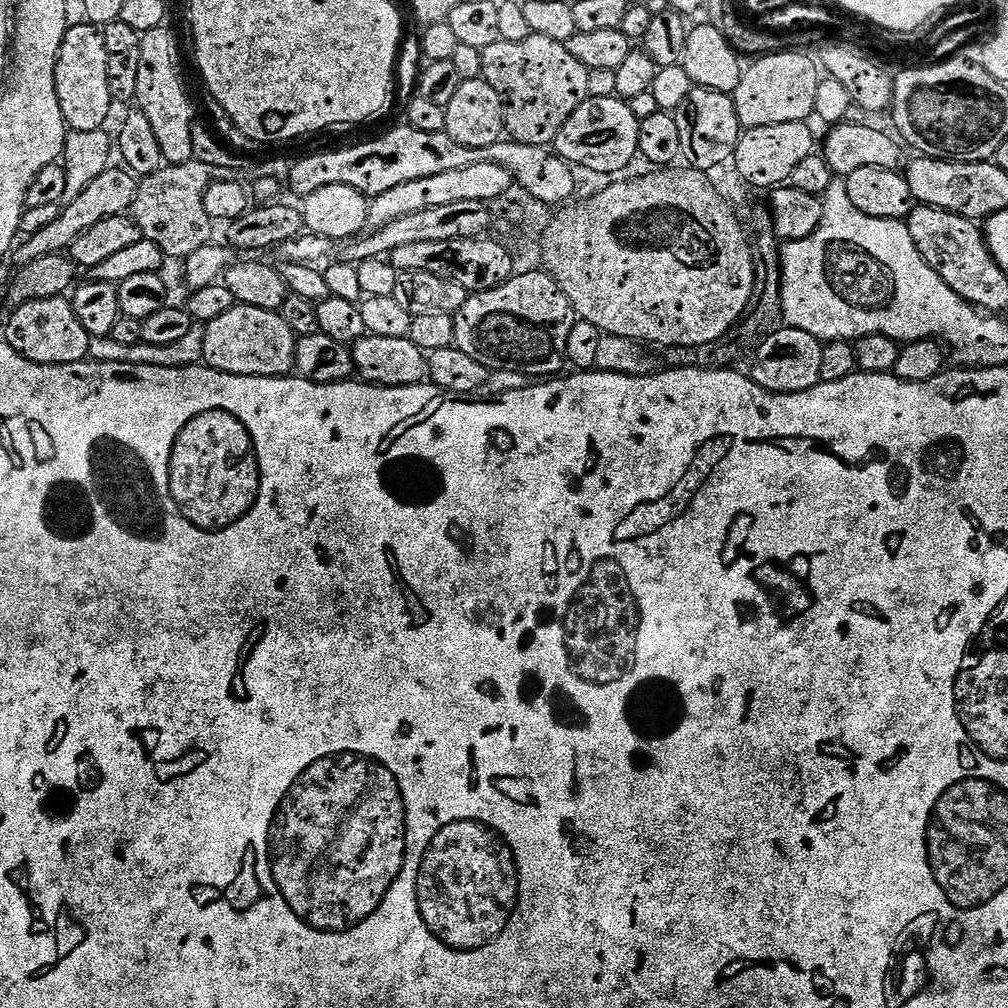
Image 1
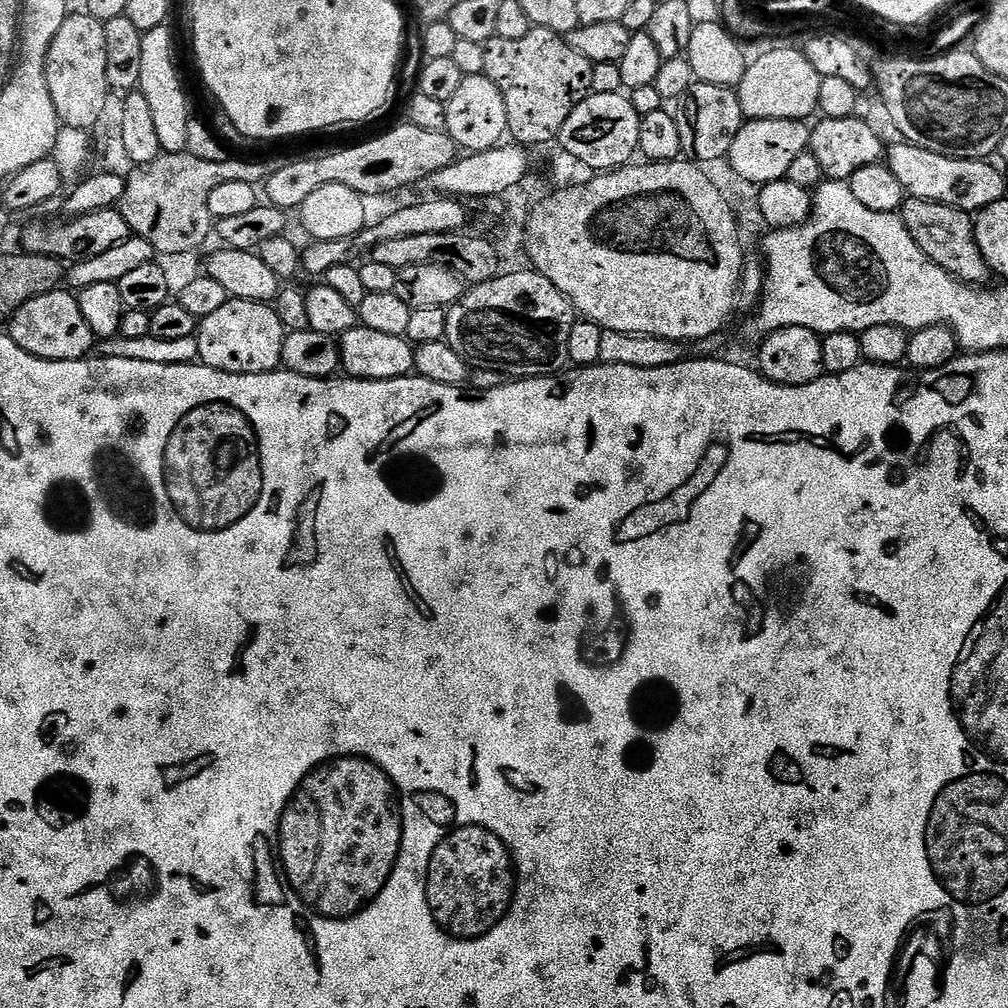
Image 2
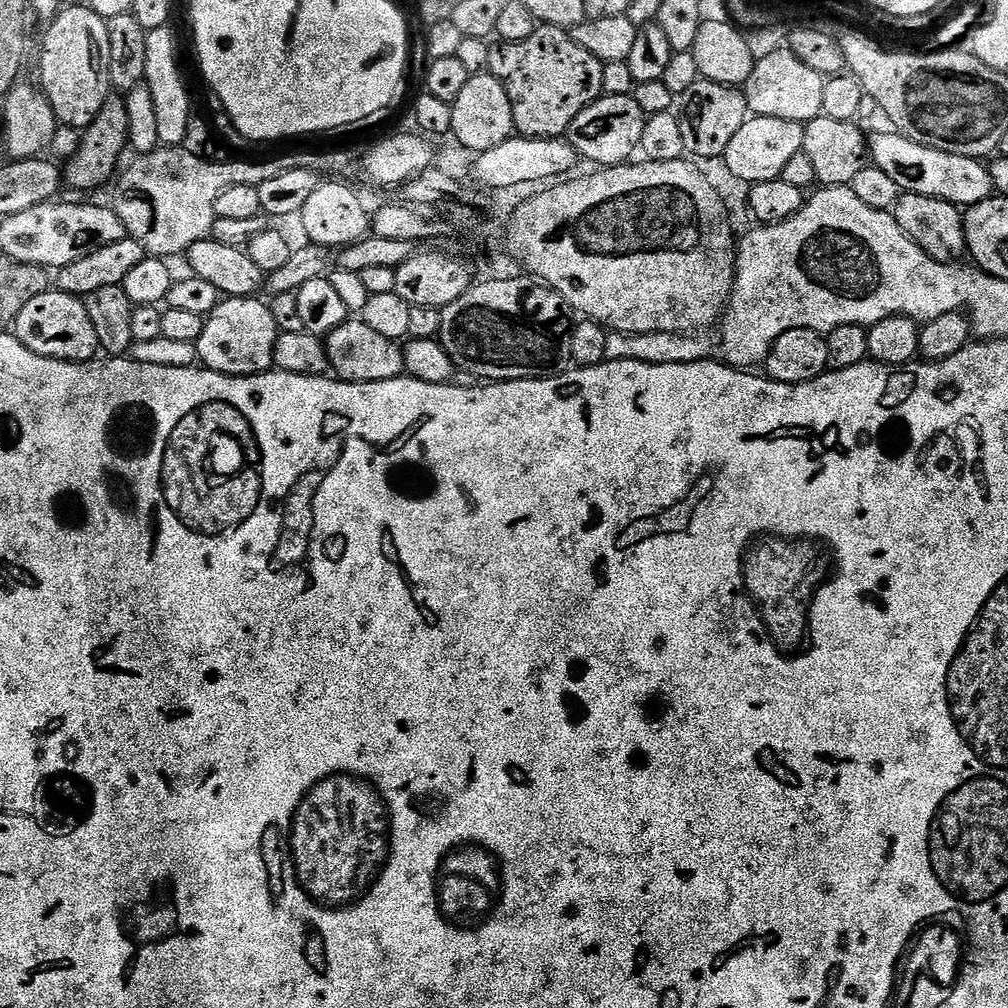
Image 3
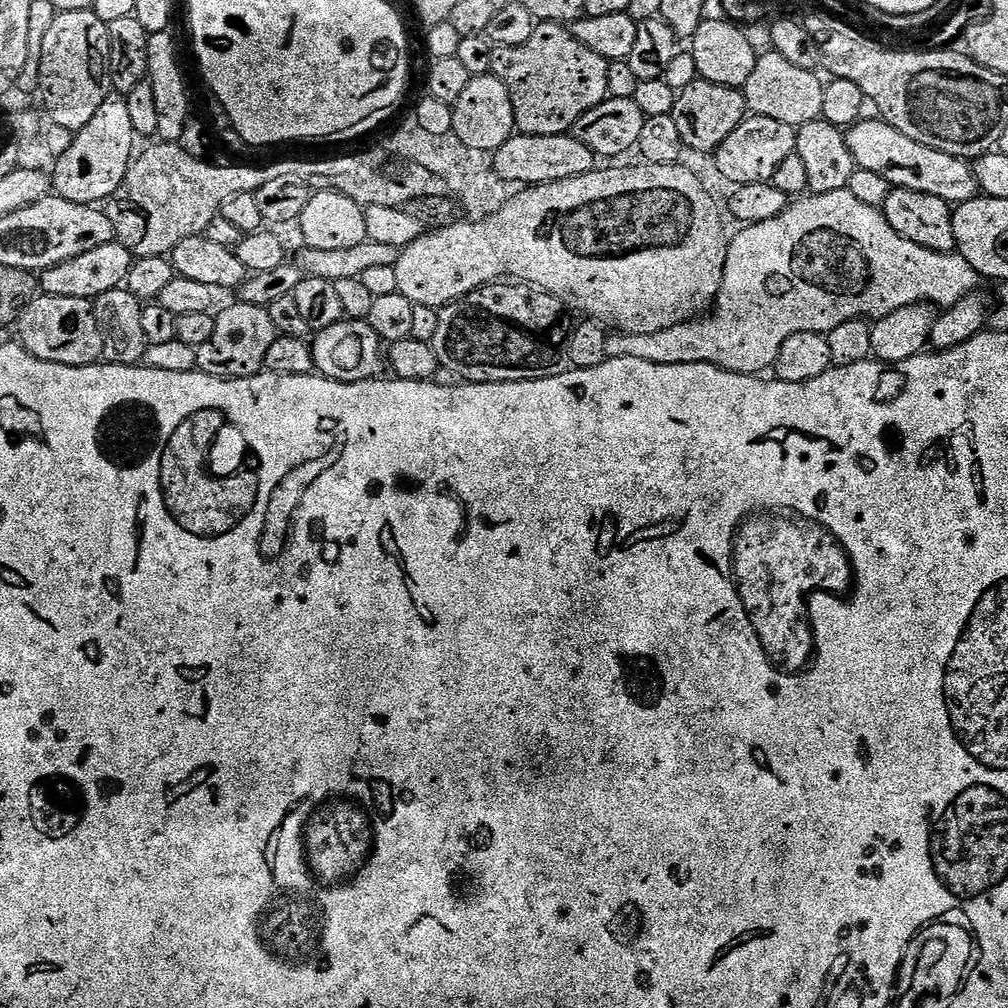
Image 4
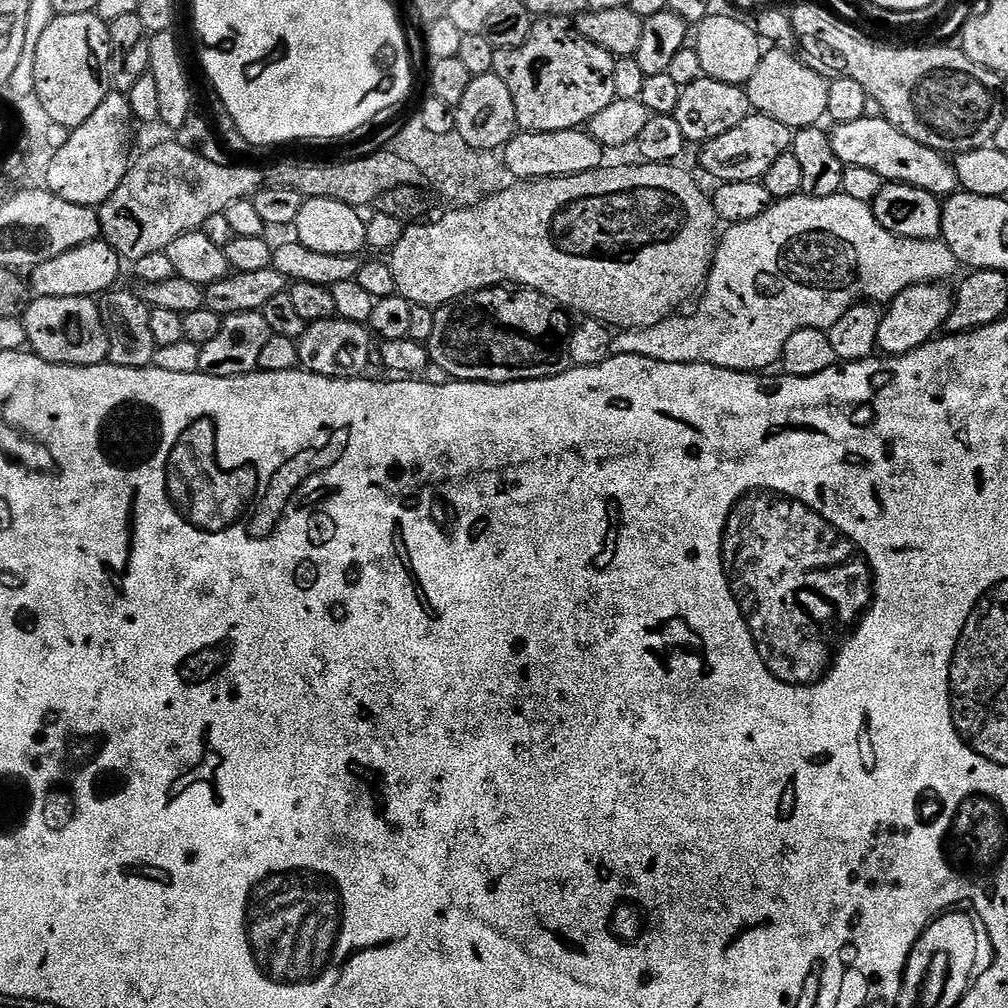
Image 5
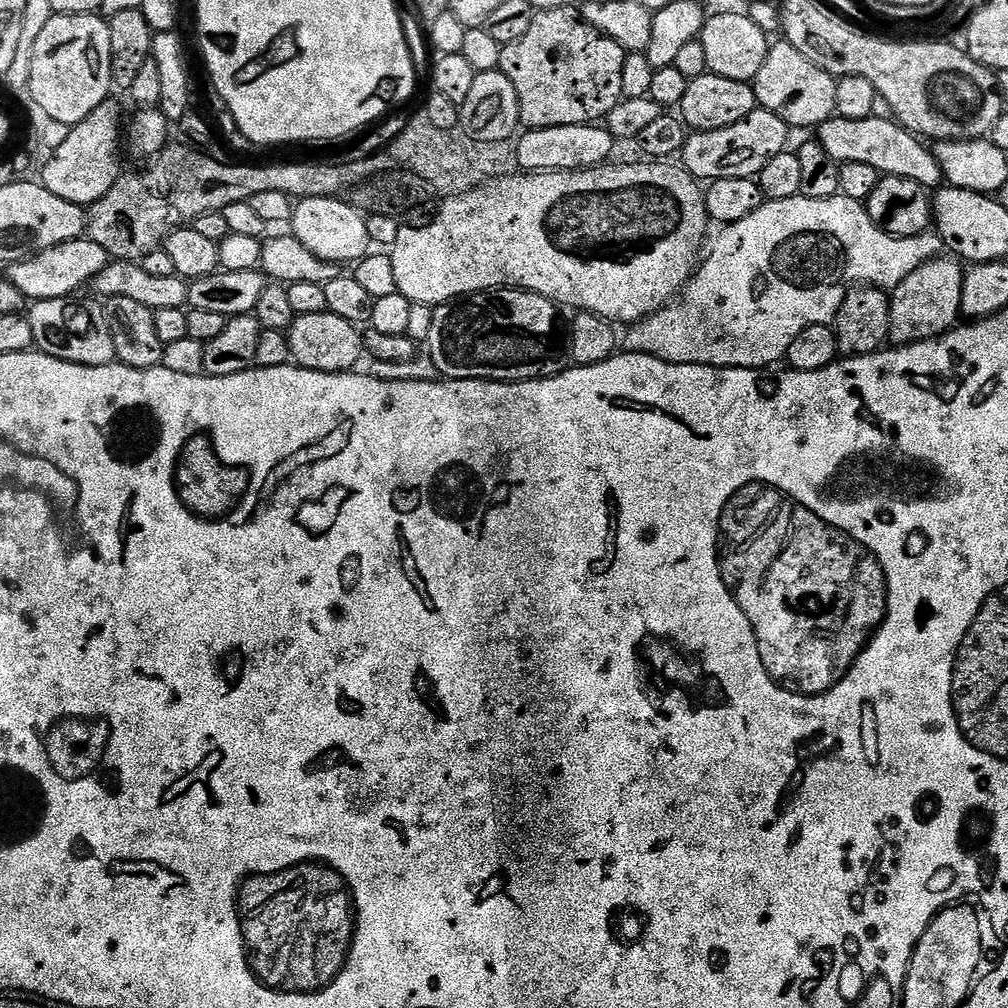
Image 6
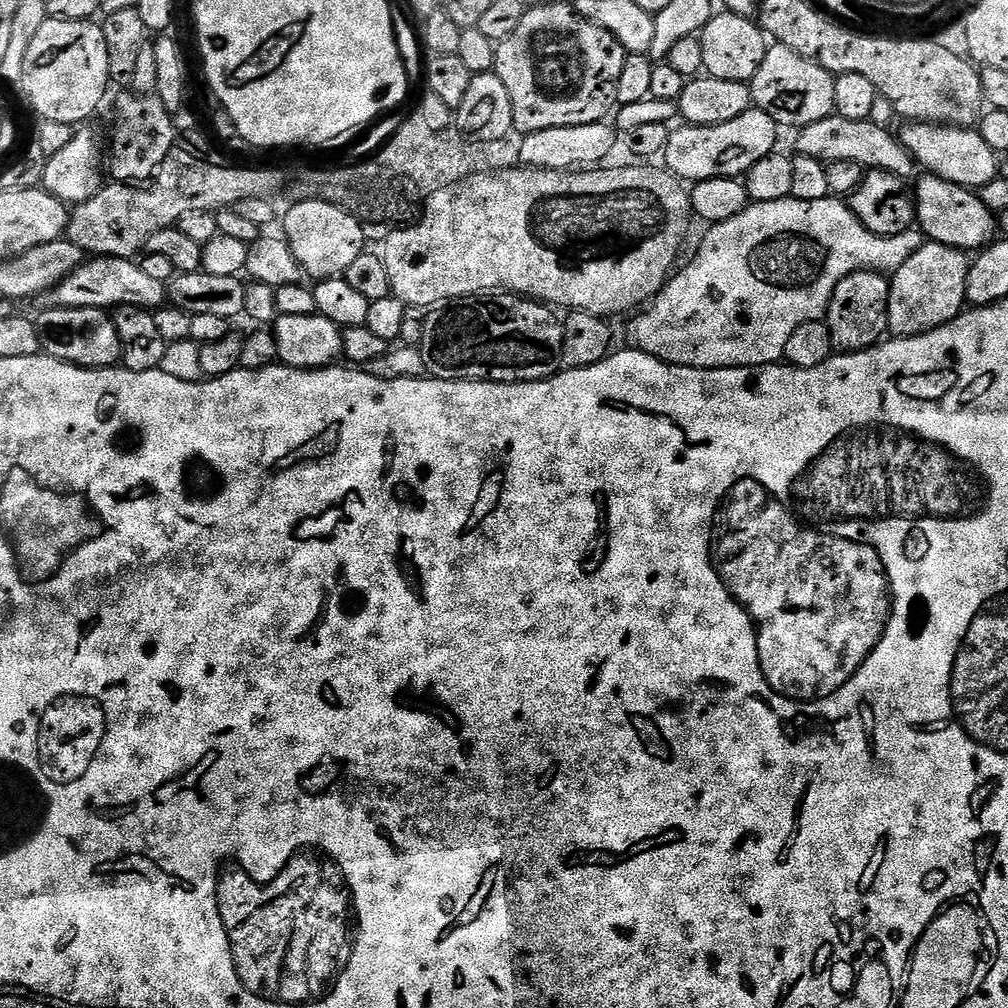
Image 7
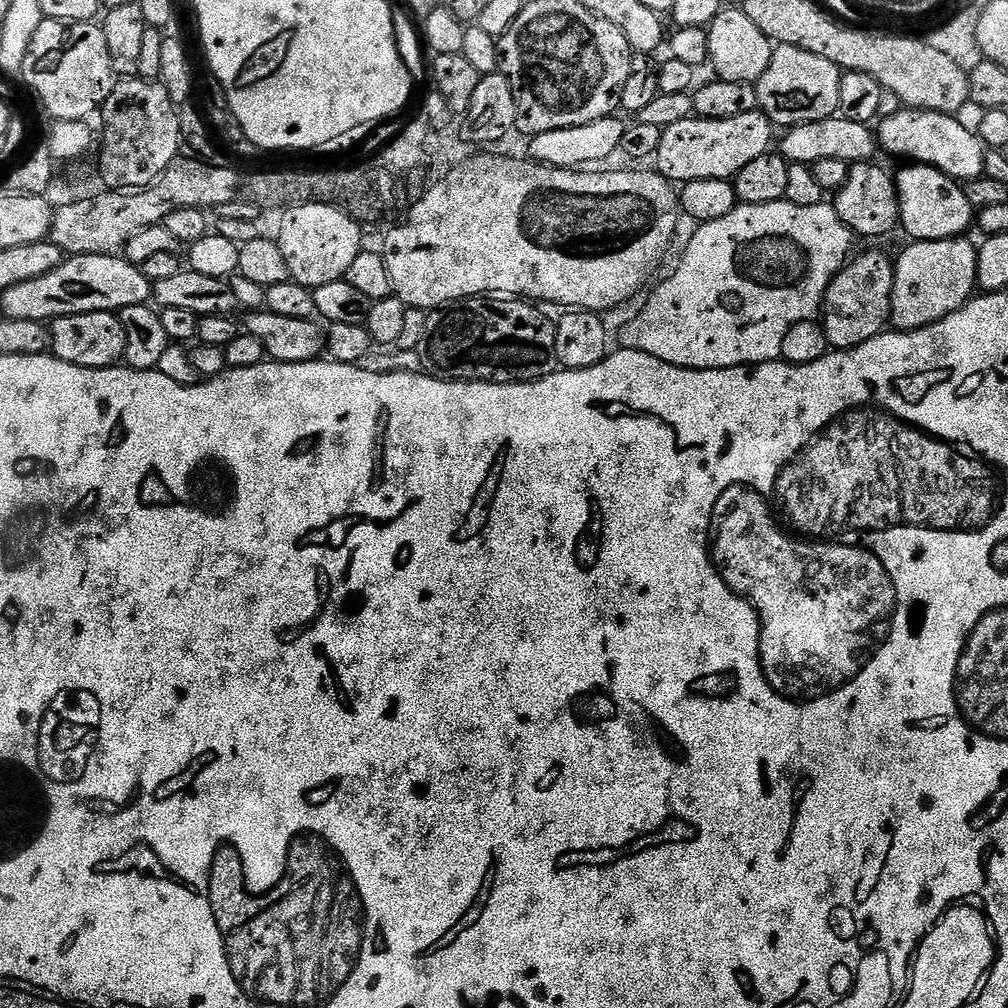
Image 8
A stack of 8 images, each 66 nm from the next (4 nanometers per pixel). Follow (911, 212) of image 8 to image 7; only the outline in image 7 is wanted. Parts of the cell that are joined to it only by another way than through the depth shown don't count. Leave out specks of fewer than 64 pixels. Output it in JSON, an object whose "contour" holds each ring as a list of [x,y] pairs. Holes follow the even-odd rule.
{"contour":[[[931,174],[921,177],[921,180],[914,184],[916,224],[931,243],[965,250],[979,250],[985,244],[992,243],[998,232],[997,217],[981,202],[973,189],[946,182]]]}

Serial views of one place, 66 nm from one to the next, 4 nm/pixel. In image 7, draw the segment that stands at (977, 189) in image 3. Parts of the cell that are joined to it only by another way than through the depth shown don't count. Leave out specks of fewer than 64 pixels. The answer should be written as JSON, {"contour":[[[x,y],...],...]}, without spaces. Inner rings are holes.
{"contour":[[[835,114],[799,129],[795,151],[802,156],[825,162],[858,162],[865,170],[881,168],[905,178],[917,171],[918,165],[895,135],[892,136],[872,120],[851,120]]]}

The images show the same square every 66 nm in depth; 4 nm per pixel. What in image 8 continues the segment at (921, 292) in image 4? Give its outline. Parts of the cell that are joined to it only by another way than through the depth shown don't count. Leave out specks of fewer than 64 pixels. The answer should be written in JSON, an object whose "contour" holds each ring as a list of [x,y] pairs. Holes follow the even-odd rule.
{"contour":[[[785,199],[769,204],[737,203],[736,208],[730,210],[730,214],[726,214],[724,218],[703,221],[697,228],[700,229],[693,234],[692,241],[689,242],[688,249],[680,260],[680,265],[673,270],[672,276],[666,277],[653,290],[652,297],[644,304],[644,309],[625,326],[619,342],[623,347],[638,350],[642,354],[650,354],[650,358],[658,358],[670,366],[690,370],[737,368],[743,364],[765,364],[771,360],[780,360],[782,342],[786,339],[786,334],[790,334],[790,330],[793,326],[798,326],[798,322],[814,320],[821,315],[830,282],[844,269],[844,265],[848,263],[854,252],[852,249],[854,234],[844,225],[842,218],[838,218],[835,207],[828,202],[818,206],[794,206]]]}

